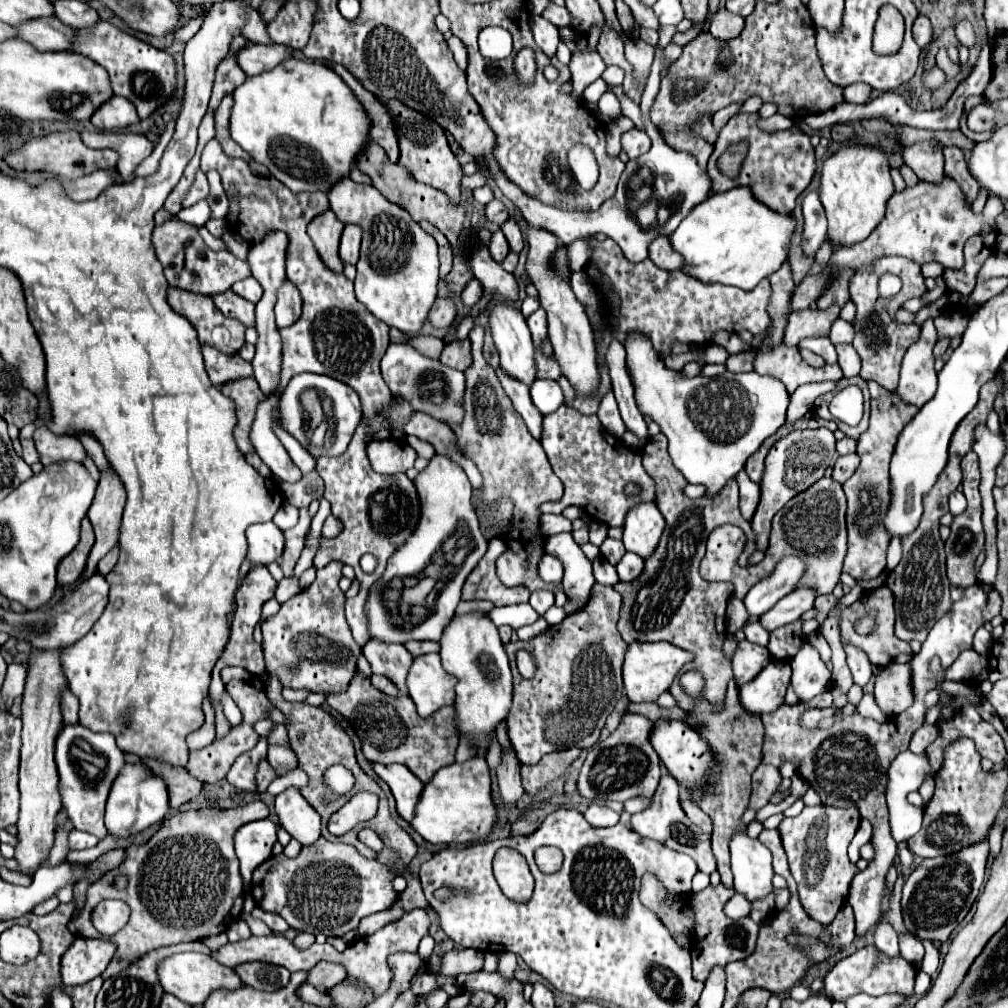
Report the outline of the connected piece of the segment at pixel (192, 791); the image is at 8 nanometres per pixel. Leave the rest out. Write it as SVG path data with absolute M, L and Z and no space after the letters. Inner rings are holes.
M144 758L141 761L145 762L155 774L159 774L161 780L165 782L165 786L169 790L169 806L173 810L179 810L181 804L185 804L201 794L203 784L197 778L189 776L189 772L185 768L175 768L169 764L165 766L163 762L159 764L159 762L149 758Z

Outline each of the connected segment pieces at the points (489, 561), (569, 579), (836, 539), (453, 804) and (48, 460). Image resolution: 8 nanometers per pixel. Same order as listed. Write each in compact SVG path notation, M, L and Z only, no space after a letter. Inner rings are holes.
M493 538L489 542L487 554L475 566L475 570L467 576L463 586L463 600L489 600L495 606L509 606L529 600L529 590L525 586L507 588L495 574L497 558L507 550L505 540Z
M559 534L545 540L545 552L559 558L565 574L563 574L563 590L569 600L581 606L587 604L591 586L595 584L595 578L591 574L591 562L579 548L579 544L573 540L571 534Z
M821 478L821 482L815 482L809 490L803 490L797 494L797 498L791 498L789 506L785 506L779 514L773 518L773 530L769 538L769 548L765 558L749 568L741 568L739 572L731 572L731 562L721 562L721 526L715 528L709 534L707 540L707 554L701 560L701 576L709 582L733 582L735 598L743 600L745 594L767 574L771 574L777 566L777 562L783 556L797 556L805 562L805 574L801 576L797 588L809 586L817 594L829 594L833 592L835 584L841 576L843 558L847 552L847 528L845 528L845 492L839 482L833 478Z
M471 758L463 764L441 768L431 782L423 786L421 798L415 806L411 828L431 844L465 844L483 840L495 822L495 806L491 800L491 776L485 758Z
M39 426L33 434L35 448L39 452L39 460L43 466L61 462L61 460L75 460L83 462L85 458L85 448L75 436L57 436L47 426Z

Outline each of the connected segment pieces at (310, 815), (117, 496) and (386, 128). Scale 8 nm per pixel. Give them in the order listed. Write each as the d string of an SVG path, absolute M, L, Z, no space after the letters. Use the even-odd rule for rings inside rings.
M287 788L281 792L275 798L275 812L279 816L279 824L303 846L313 844L319 838L321 818L299 794L299 788Z
M107 466L107 470L101 470L97 496L87 512L97 540L95 540L95 546L91 548L83 576L91 576L97 570L97 562L117 544L117 532L119 532L125 498L127 498L127 490L119 474L113 470L113 466Z
M327 62L327 66L331 70L335 70L343 82L351 88L353 96L361 102L363 110L367 112L369 120L371 120L371 130L369 130L369 136L373 142L377 142L389 156L391 162L397 162L399 158L399 146L397 146L397 136L395 136L395 130L393 130L393 122L391 122L391 116L389 112L385 110L385 106L381 104L381 100L377 96L373 96L369 90L365 90L355 78L353 74L349 74L341 64L335 64L335 62Z

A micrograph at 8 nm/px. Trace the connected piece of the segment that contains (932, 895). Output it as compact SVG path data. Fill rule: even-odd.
M985 840L953 856L923 860L903 886L901 908L903 908L905 930L913 936L919 936L919 940L945 942L949 934L957 928L957 924L967 916L969 908L973 906L979 894L987 856L989 856L989 844Z

